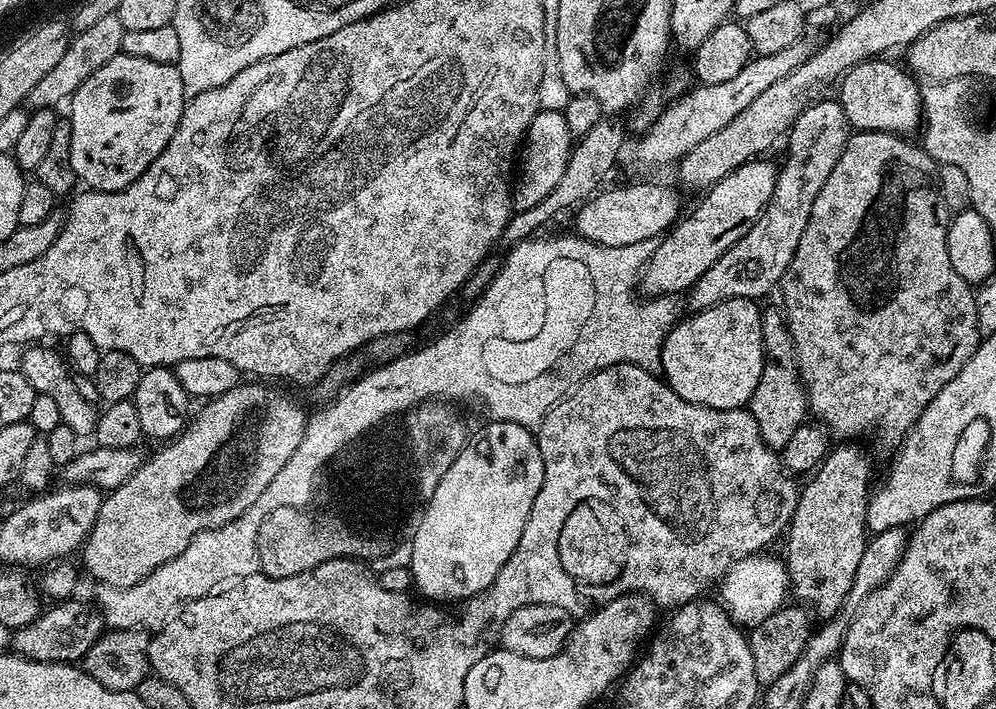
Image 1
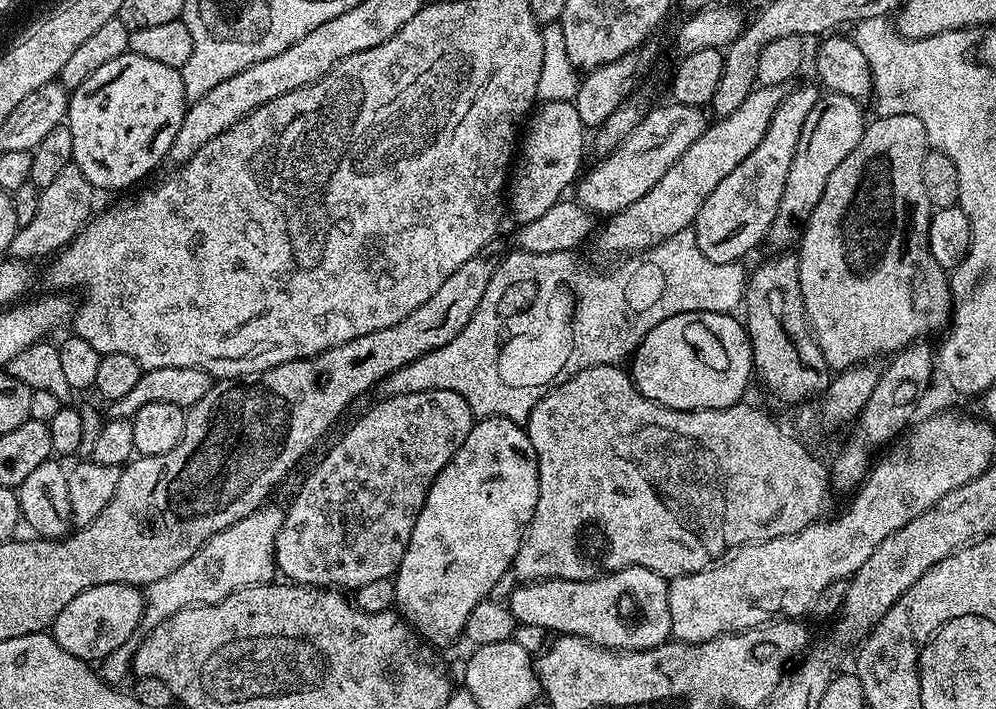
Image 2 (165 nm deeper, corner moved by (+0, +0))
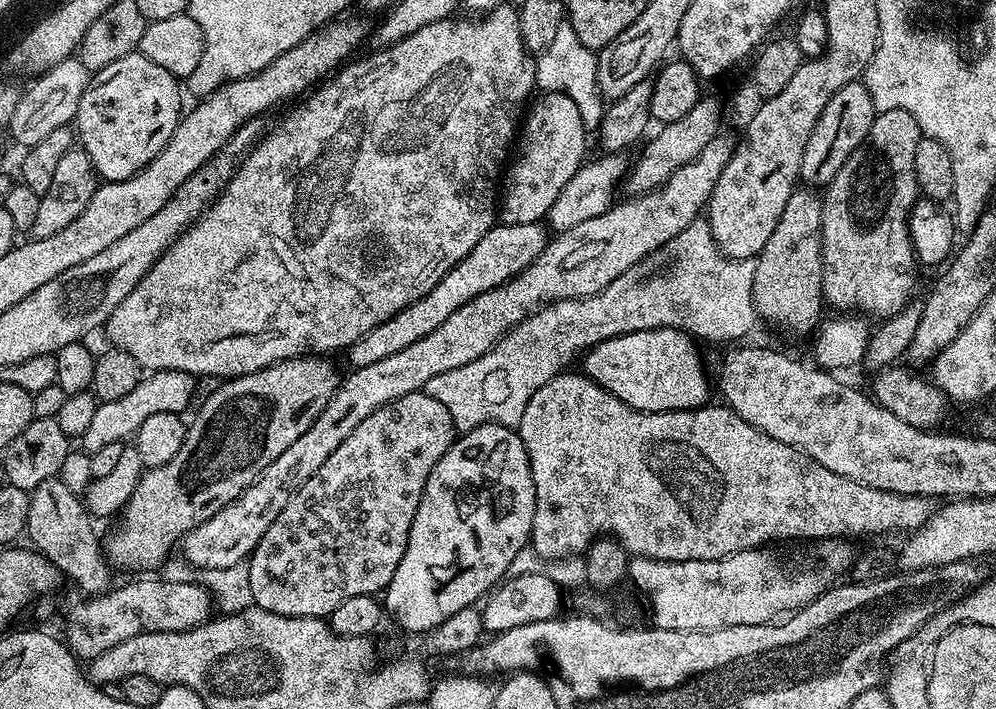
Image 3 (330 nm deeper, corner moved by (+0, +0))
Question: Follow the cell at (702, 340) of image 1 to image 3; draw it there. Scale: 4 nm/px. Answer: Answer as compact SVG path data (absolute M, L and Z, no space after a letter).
M655 328L638 330L621 336L611 336L595 344L583 353L583 375L602 386L614 398L629 404L634 410L643 412L687 412L693 408L703 408L708 400L708 376L696 354L689 333L678 328Z

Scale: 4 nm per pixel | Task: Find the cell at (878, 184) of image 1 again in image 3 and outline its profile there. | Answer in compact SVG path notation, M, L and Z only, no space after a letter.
M906 110L877 112L858 150L823 189L824 299L829 305L857 304L869 317L887 318L913 295L918 261L908 237L908 214L918 199L914 149L920 139L918 122Z

